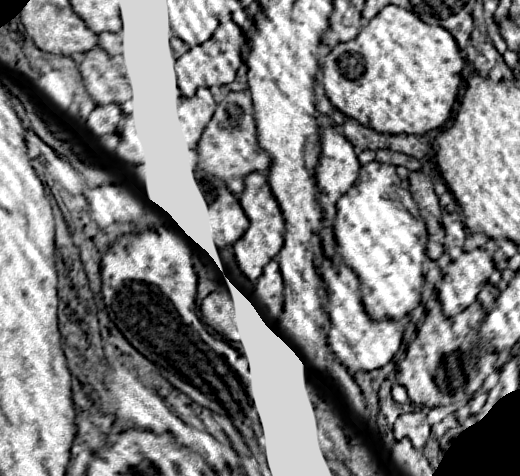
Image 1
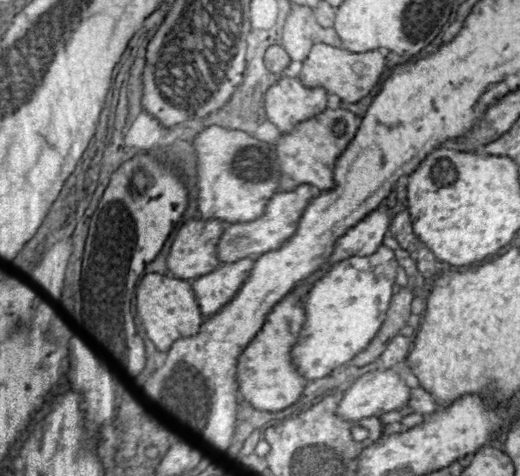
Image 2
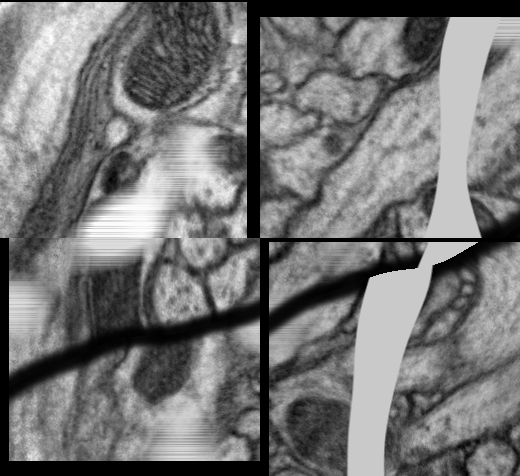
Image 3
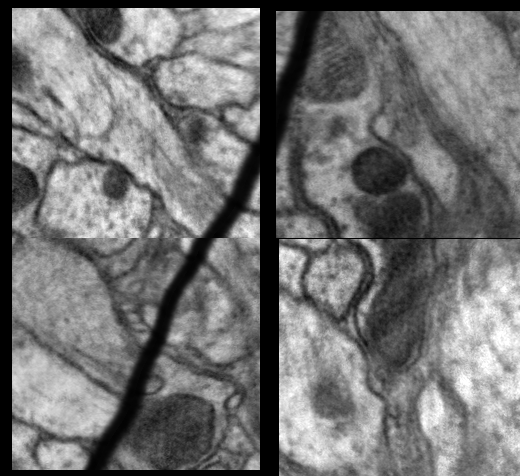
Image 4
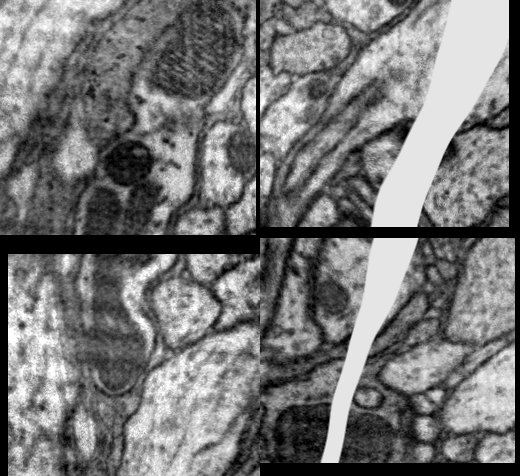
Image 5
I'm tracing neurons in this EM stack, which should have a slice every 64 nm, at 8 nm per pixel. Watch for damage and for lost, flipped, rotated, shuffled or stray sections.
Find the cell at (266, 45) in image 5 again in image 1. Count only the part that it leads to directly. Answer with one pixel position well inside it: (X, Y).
(105, 119)

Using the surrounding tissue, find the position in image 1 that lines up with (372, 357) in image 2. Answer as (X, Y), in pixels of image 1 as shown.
(442, 247)

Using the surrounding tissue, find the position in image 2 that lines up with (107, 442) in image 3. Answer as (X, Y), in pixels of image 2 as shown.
(148, 467)

